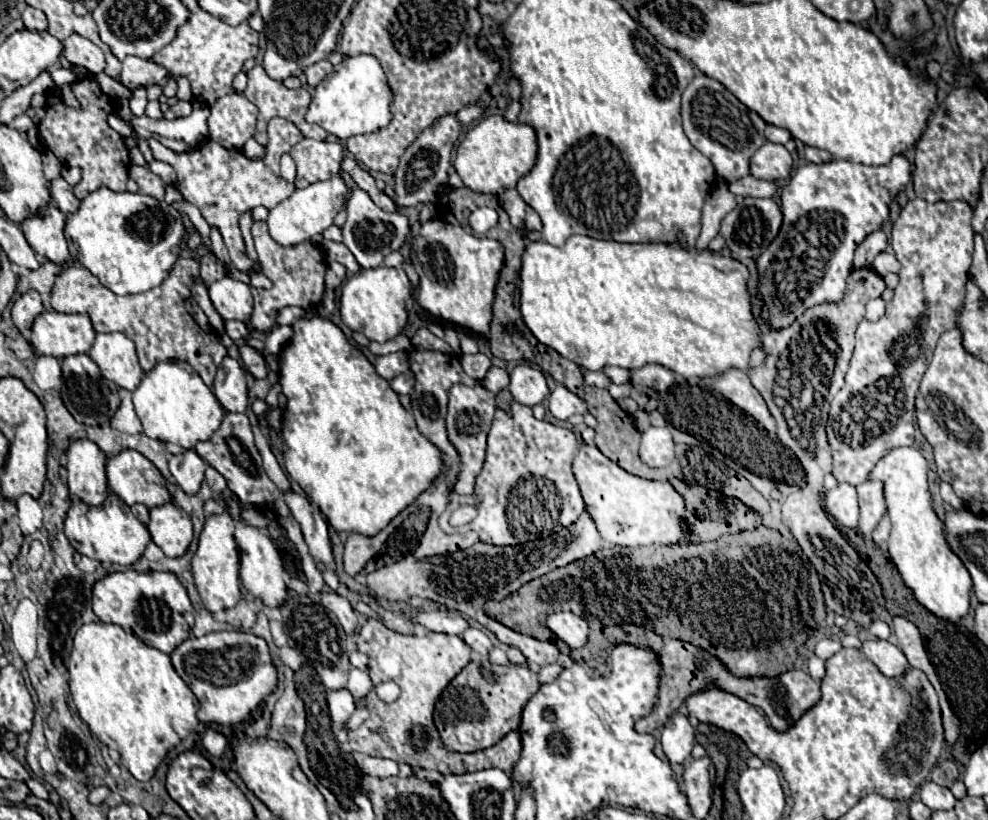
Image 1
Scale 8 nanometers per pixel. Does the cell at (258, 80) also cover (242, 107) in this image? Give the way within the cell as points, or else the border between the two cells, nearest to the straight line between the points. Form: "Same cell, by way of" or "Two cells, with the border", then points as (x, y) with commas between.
Two cells, with the border (243, 93), (258, 109), (256, 131), (253, 137)

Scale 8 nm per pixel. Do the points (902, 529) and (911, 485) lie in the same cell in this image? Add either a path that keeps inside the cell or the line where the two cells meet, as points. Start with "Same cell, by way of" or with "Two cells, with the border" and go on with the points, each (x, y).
Same cell, by way of (898, 507)

